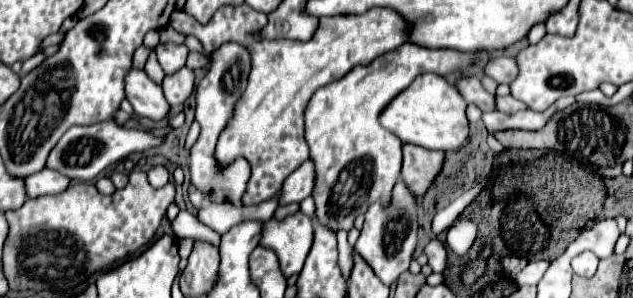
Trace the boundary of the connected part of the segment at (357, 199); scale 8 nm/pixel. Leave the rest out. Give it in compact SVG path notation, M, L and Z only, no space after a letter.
M404 44L394 52L376 58L368 66L356 66L338 82L318 88L304 110L304 140L314 162L316 180L312 198L316 212L312 220L332 232L350 230L358 214L366 214L368 206L382 202L388 206L392 188L400 176L402 142L380 126L378 114L382 106L396 98L418 74L448 74L466 68L474 60L472 54L458 50L432 50L416 44Z

